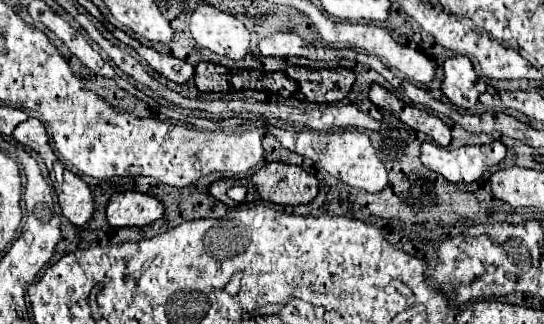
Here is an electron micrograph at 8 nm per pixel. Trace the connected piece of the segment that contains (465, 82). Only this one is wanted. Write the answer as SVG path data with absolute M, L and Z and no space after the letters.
M465 56L445 60L443 70L445 70L445 80L441 84L441 90L459 108L473 108L481 92L491 92L491 88L475 90L481 78L473 70L471 60Z

